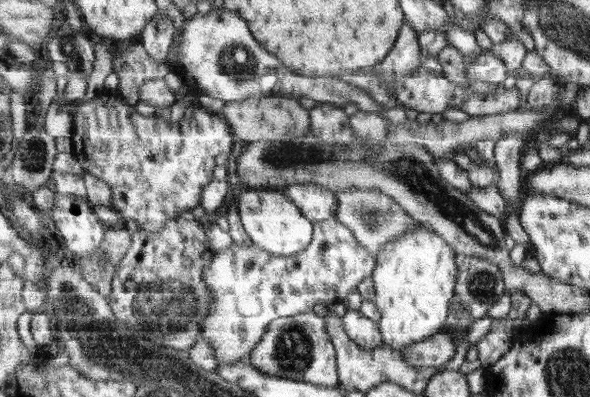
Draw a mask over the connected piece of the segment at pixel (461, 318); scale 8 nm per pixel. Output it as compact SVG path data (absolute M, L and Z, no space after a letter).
M459 253L457 255L457 263L457 290L447 318L447 331L449 330L448 328L456 330L468 329L474 320L486 317L486 312L490 310L490 306L494 306L504 296L504 293L508 292L507 284L502 278L502 272L500 272L500 266L493 263L490 259L471 257Z

